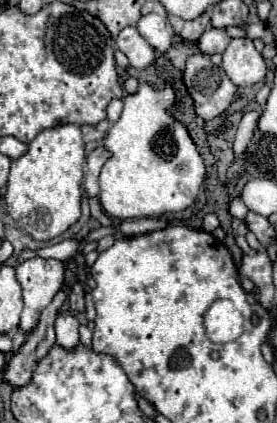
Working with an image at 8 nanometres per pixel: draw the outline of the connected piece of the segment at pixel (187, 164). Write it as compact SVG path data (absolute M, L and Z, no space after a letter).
M144 82L138 86L134 94L124 96L124 110L122 116L112 124L108 134L102 140L102 146L110 150L108 162L102 166L100 172L100 204L106 214L112 218L160 218L166 214L174 214L186 210L198 198L200 186L204 182L206 170L204 162L194 146L186 126L172 116L172 106L176 104L176 94L172 84L162 84L154 88L152 84Z

